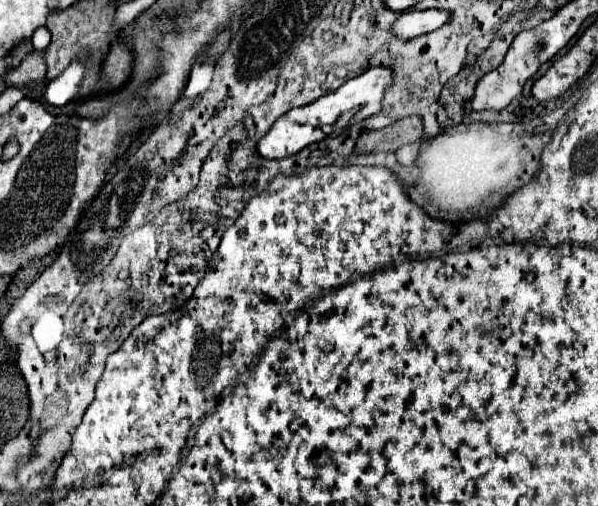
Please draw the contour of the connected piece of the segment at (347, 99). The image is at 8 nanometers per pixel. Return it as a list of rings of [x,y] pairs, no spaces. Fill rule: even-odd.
[[[372,67],[366,73],[354,77],[352,81],[346,81],[336,91],[332,91],[332,93],[316,99],[314,103],[302,105],[302,107],[296,107],[296,109],[290,109],[258,141],[258,153],[264,159],[282,159],[282,157],[290,157],[290,155],[298,153],[300,149],[304,149],[310,143],[322,141],[324,139],[322,125],[334,125],[344,111],[362,109],[362,107],[368,107],[368,103],[376,103],[376,107],[380,107],[380,101],[384,97],[384,91],[390,85],[392,85],[392,71],[386,69],[386,67]]]

